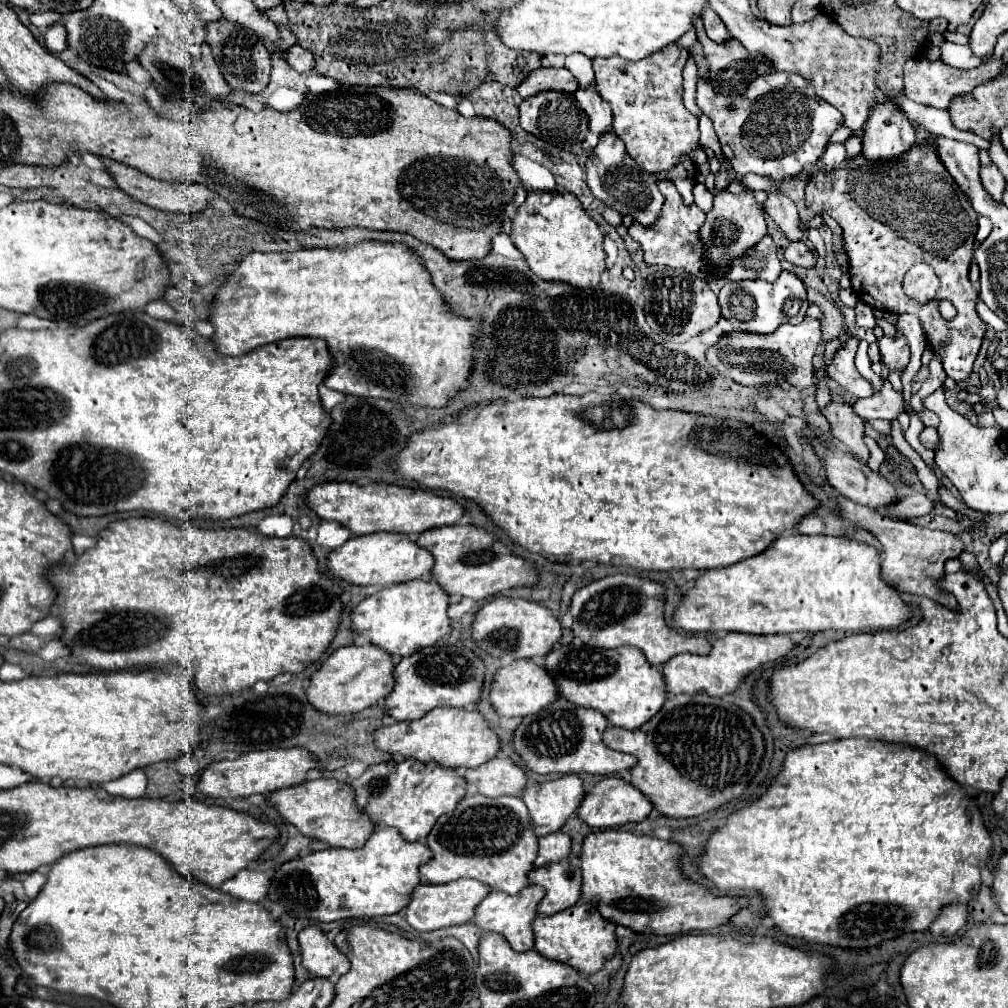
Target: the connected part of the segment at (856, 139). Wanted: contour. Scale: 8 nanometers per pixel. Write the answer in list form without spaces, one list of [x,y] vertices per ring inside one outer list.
[[[853,132],[853,136],[845,140],[845,148],[847,148],[847,158],[859,156],[861,154],[861,132]]]

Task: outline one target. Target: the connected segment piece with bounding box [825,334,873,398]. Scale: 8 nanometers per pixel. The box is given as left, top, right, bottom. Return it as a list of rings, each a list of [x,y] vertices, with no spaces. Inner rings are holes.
[[[849,334],[845,346],[835,352],[833,362],[825,366],[825,370],[829,378],[835,380],[839,386],[843,386],[847,392],[851,392],[857,398],[865,398],[865,396],[871,396],[873,390],[871,390],[871,382],[867,382],[853,366],[855,352],[857,352],[857,336]]]

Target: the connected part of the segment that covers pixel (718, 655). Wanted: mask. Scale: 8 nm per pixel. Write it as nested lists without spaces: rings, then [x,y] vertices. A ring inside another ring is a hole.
[[[729,632],[725,638],[717,638],[707,656],[699,654],[679,654],[669,660],[661,672],[667,682],[667,694],[707,694],[707,696],[725,696],[733,694],[739,684],[765,662],[773,662],[791,652],[795,642],[787,634],[771,636],[753,636],[741,632]]]

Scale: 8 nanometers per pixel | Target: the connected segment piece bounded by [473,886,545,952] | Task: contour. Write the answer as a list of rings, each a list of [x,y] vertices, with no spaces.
[[[527,886],[525,890],[521,890],[515,896],[509,896],[505,892],[493,892],[489,894],[489,898],[485,898],[485,902],[481,902],[481,906],[477,908],[477,914],[473,918],[473,922],[477,926],[481,926],[487,932],[497,932],[503,934],[507,938],[507,942],[511,944],[513,950],[517,952],[525,952],[531,950],[535,946],[535,934],[531,930],[531,922],[535,920],[537,914],[537,904],[541,902],[545,894],[543,886]]]

